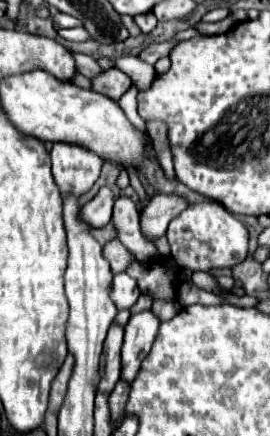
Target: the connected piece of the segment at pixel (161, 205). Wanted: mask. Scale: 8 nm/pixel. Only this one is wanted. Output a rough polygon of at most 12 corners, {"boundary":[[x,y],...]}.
{"boundary":[[178,195],[150,197],[140,231],[154,243],[186,207]]}

